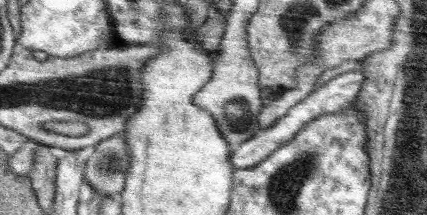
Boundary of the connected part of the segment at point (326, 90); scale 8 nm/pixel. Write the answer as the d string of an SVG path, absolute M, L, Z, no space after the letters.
M347 72L332 78L332 80L326 82L318 90L310 92L310 95L307 95L296 106L291 107L288 113L278 119L274 125L271 125L268 129L257 131L248 141L242 142L237 148L234 148L232 155L233 167L237 171L238 169L246 169L247 167L258 165L258 163L268 158L270 154L273 154L288 143L313 119L320 118L324 114L336 113L346 109L357 99L357 95L361 93L361 87L364 83L365 76L362 73Z

